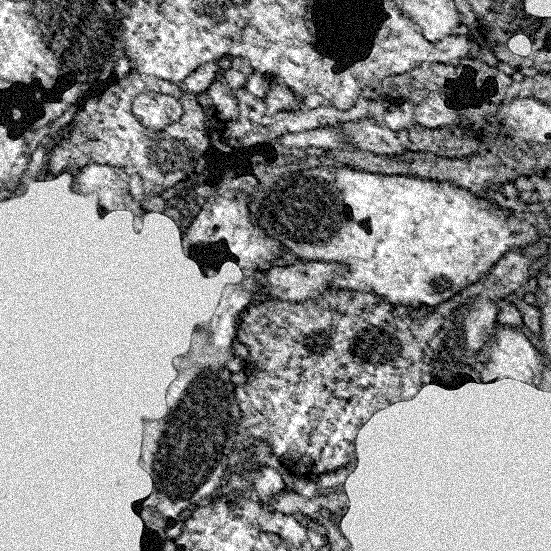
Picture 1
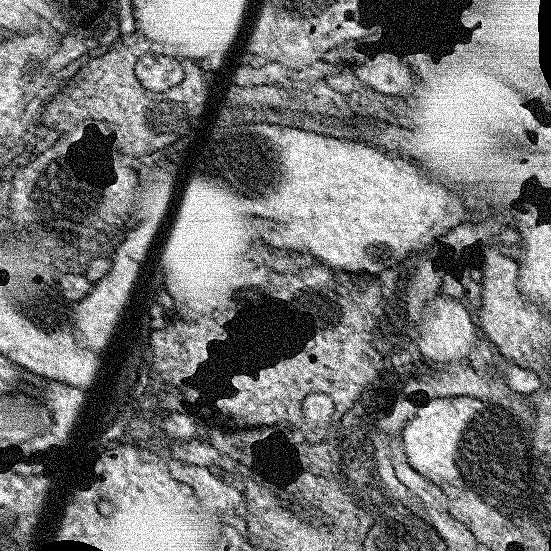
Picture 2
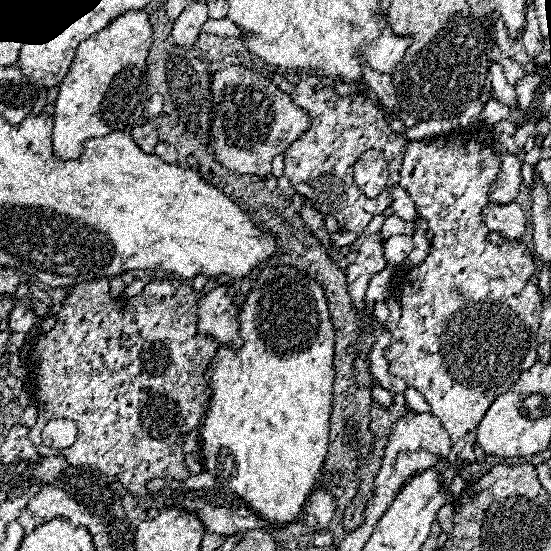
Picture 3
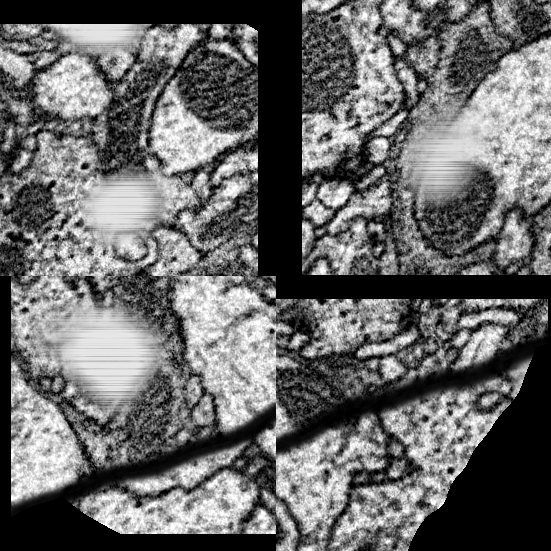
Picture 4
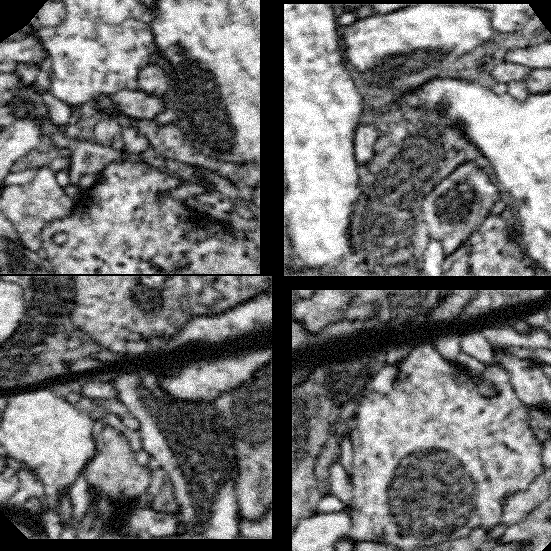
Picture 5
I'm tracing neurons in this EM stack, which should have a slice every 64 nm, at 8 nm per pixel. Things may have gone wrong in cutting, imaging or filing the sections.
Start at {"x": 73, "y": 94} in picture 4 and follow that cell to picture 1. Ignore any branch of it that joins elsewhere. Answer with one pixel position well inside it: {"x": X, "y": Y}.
{"x": 513, "y": 371}

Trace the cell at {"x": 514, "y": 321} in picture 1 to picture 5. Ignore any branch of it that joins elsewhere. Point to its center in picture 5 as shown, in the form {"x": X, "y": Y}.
{"x": 95, "y": 390}

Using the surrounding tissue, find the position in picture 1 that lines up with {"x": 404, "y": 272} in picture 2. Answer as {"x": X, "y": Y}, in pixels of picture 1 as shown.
{"x": 461, "y": 302}

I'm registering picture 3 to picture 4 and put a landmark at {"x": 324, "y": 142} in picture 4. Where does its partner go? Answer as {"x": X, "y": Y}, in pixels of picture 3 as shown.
{"x": 428, "y": 286}

